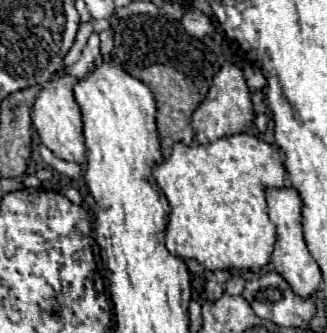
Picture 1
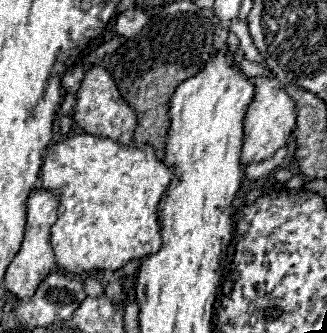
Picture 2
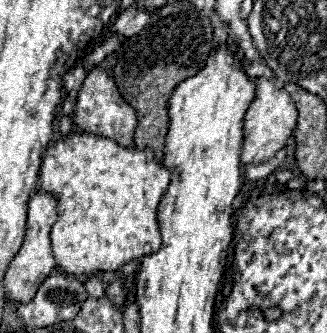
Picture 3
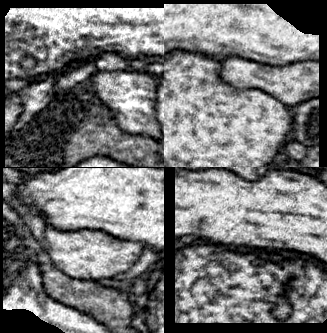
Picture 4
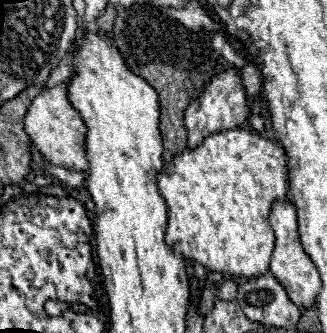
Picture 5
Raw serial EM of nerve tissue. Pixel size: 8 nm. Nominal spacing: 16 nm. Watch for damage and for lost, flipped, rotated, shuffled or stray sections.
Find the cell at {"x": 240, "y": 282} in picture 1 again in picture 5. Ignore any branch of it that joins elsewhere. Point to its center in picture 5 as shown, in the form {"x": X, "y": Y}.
{"x": 230, "y": 292}

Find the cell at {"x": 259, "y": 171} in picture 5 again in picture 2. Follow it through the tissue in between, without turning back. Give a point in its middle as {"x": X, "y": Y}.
{"x": 108, "y": 194}

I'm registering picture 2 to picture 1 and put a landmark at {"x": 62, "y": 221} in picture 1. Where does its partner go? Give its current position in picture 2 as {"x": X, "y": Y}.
{"x": 264, "y": 221}

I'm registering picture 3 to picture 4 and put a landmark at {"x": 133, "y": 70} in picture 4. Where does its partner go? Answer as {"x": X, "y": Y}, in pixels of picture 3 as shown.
{"x": 74, "y": 105}

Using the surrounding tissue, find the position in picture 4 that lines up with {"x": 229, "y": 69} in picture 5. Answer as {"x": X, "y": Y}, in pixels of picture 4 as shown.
{"x": 95, "y": 79}

